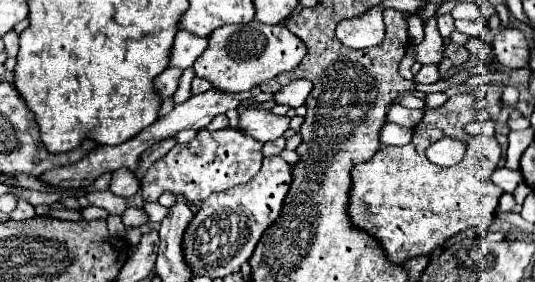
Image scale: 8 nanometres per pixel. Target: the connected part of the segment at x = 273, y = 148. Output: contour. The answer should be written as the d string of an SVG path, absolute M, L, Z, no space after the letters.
M280 137L280 139L276 139L276 141L268 141L268 143L264 143L262 153L264 153L266 157L268 157L268 155L280 155L284 149L286 149L286 139Z

